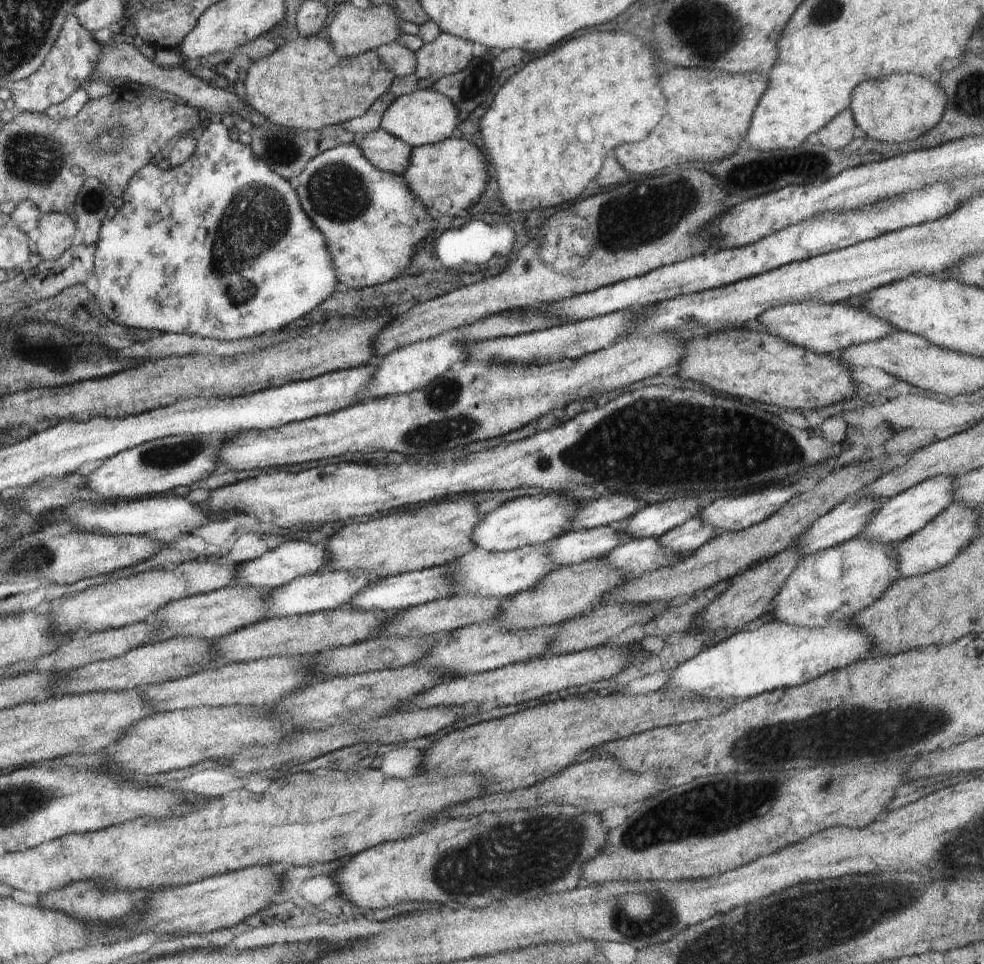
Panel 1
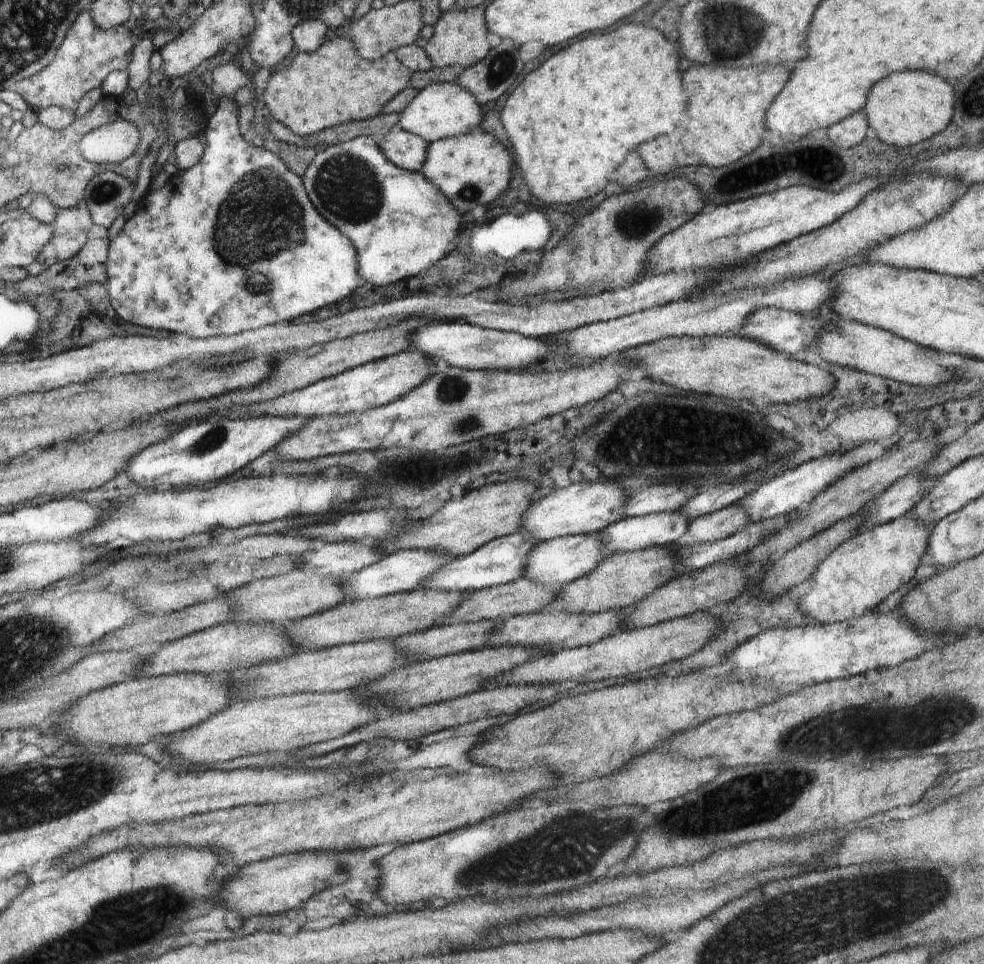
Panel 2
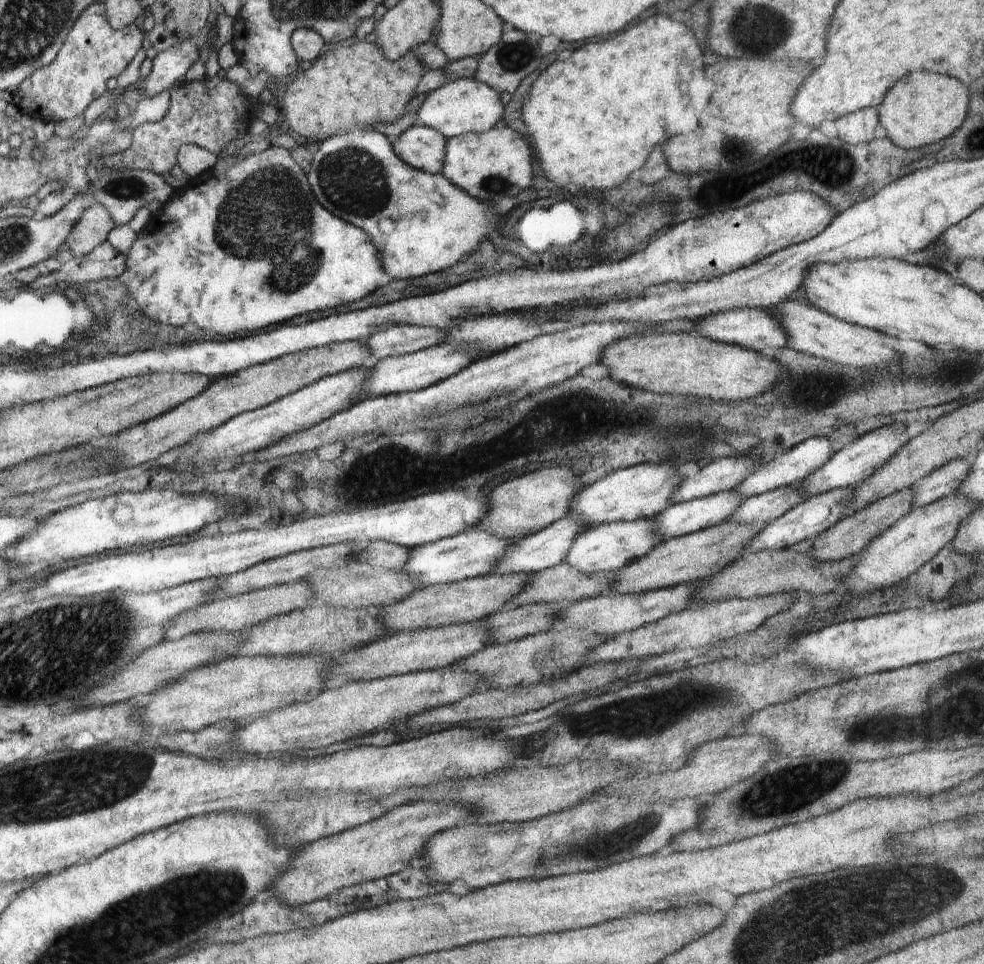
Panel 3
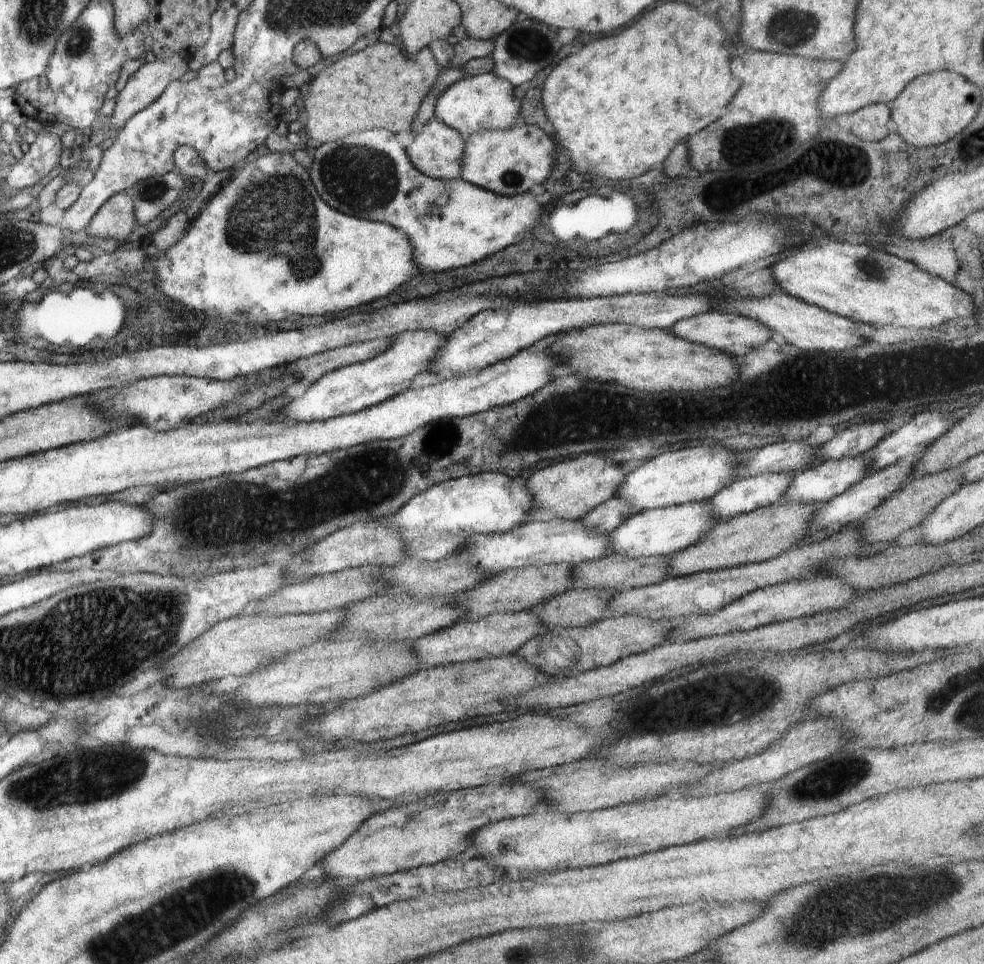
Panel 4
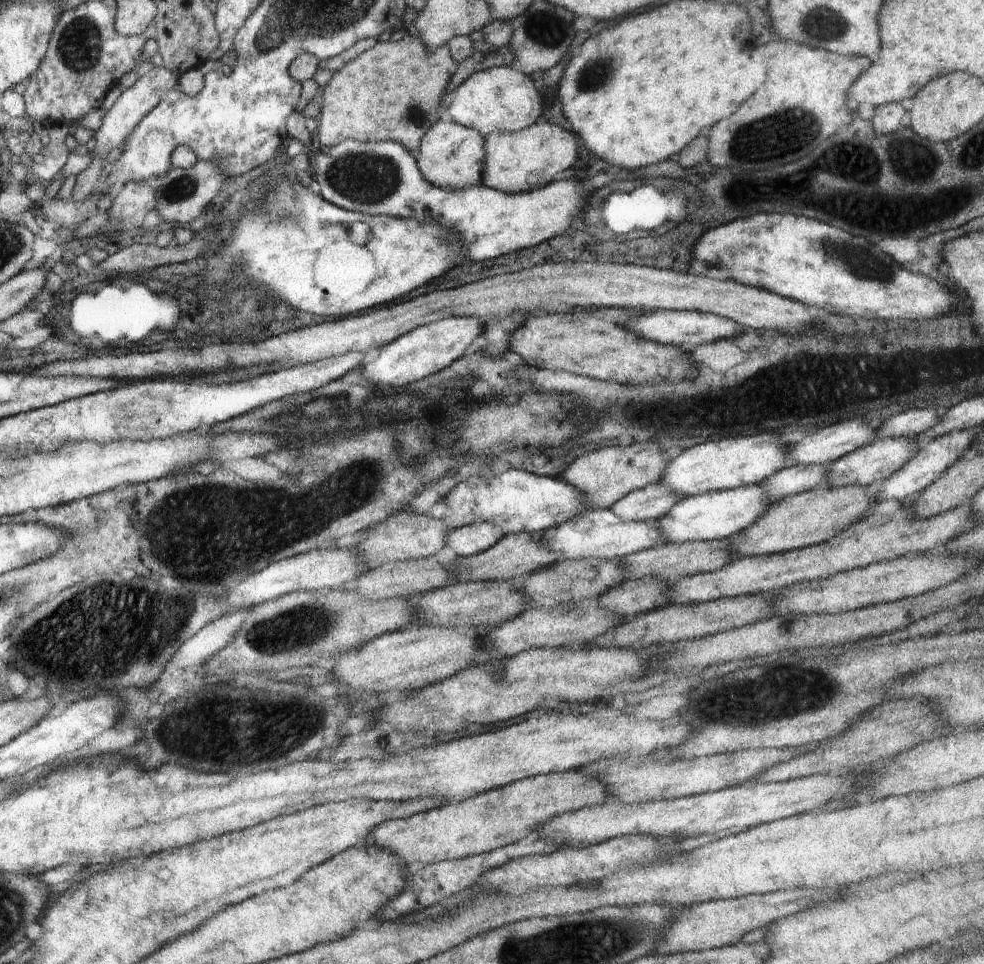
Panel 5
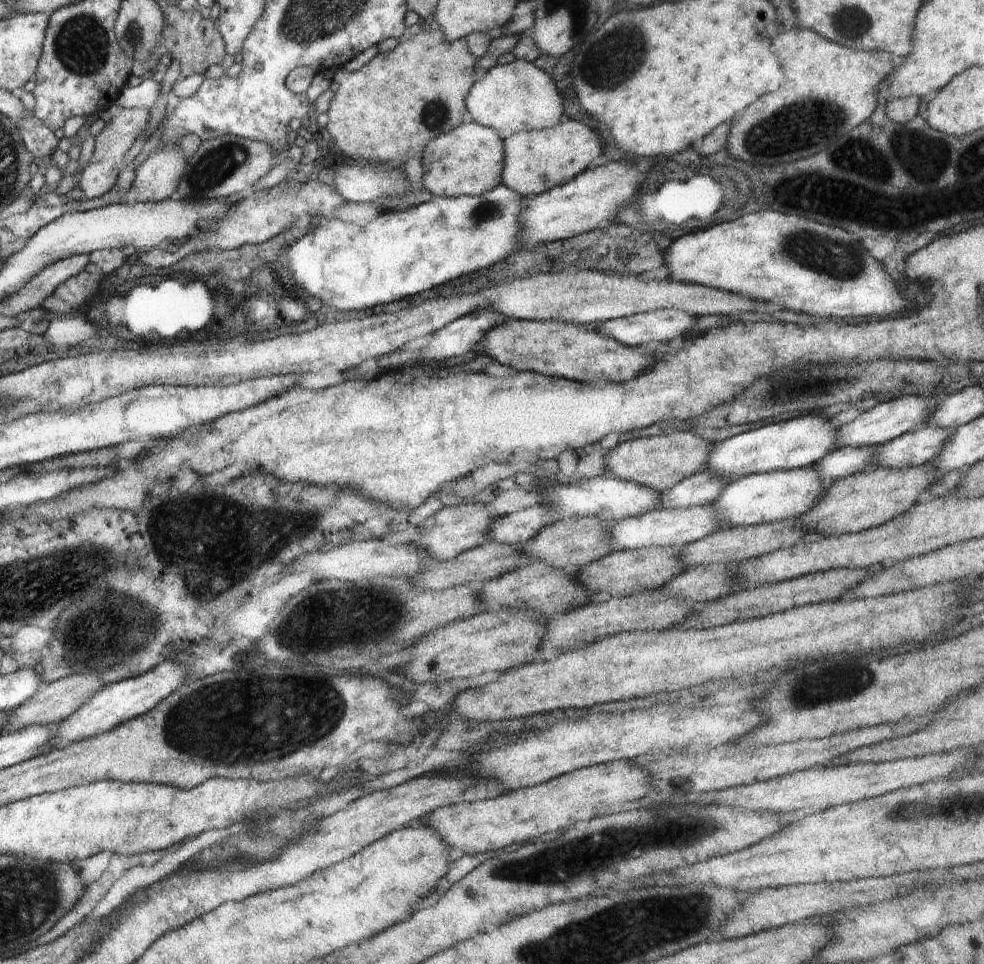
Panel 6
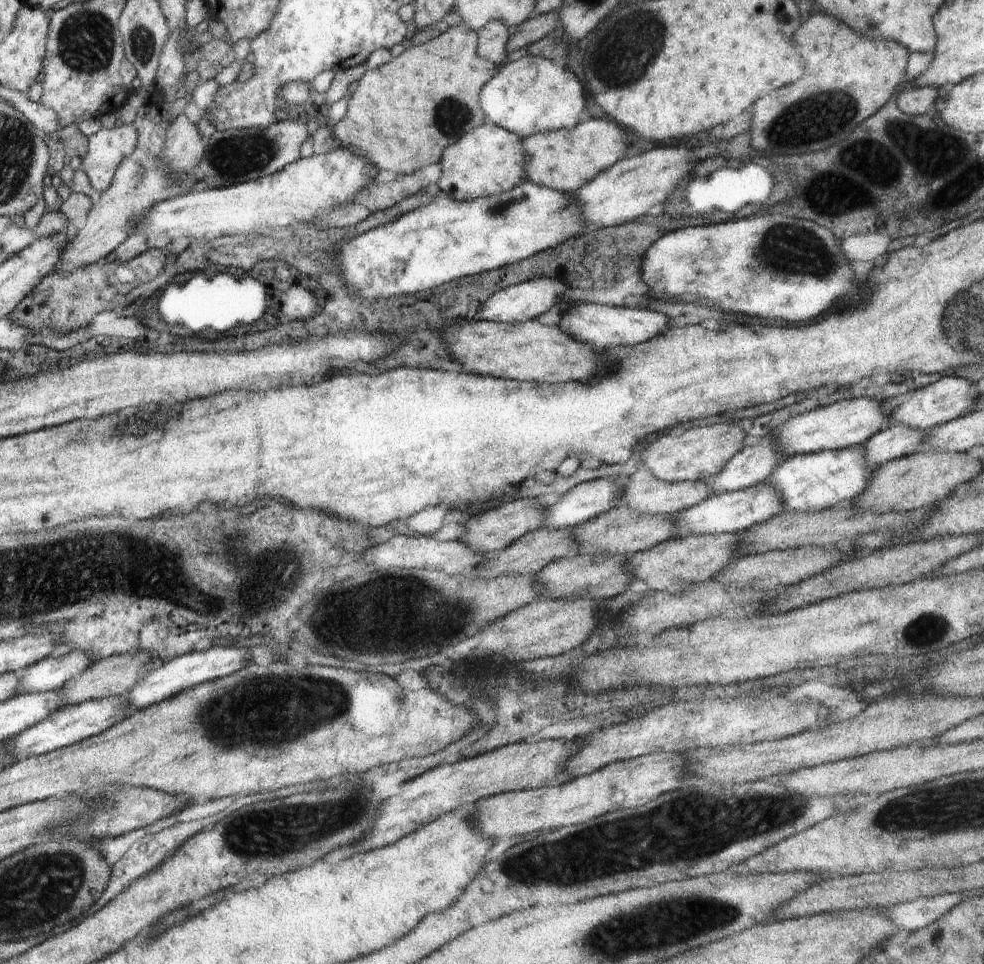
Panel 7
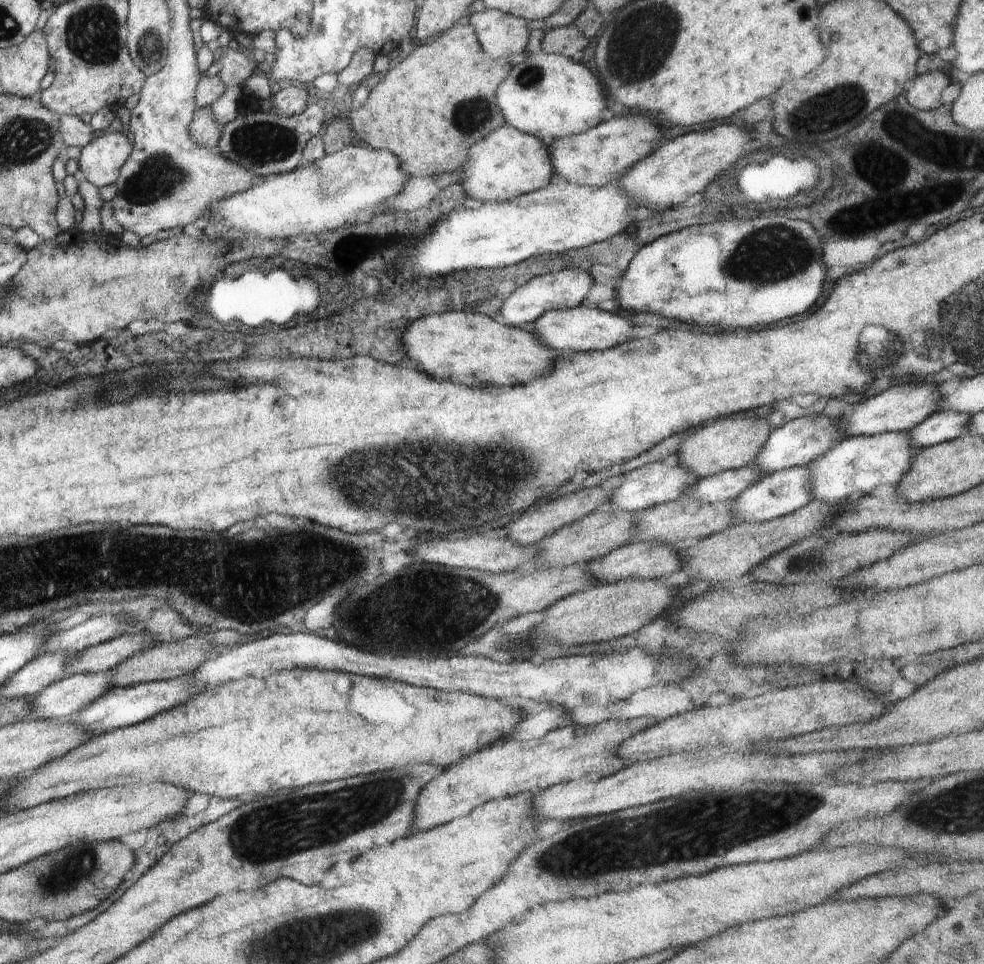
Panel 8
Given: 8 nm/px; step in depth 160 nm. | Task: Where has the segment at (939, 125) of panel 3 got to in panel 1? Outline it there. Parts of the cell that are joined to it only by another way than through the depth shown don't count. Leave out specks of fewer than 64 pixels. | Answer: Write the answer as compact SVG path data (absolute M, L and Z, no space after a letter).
M892 74L884 80L866 80L854 88L852 116L857 133L877 141L902 143L918 139L943 118L947 98L935 80L916 74Z

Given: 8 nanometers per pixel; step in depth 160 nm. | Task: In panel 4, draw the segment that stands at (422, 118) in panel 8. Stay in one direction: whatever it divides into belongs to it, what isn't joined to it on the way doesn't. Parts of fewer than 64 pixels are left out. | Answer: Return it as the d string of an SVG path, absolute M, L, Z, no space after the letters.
M380 41L326 66L303 89L300 104L304 115L304 138L328 143L370 128L406 132L426 94L440 76L440 68L428 49L422 48L416 55L407 55L401 46Z

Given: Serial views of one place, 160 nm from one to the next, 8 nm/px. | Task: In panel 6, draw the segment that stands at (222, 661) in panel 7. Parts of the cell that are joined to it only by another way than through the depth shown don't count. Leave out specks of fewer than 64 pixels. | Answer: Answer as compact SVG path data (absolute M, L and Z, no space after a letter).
M165 660L154 665L140 676L124 679L114 684L106 684L90 700L87 700L78 708L74 714L58 723L59 729L55 733L53 748L63 747L71 742L102 734L131 718L146 714L171 692L186 683L186 678L188 678L186 665L178 661Z

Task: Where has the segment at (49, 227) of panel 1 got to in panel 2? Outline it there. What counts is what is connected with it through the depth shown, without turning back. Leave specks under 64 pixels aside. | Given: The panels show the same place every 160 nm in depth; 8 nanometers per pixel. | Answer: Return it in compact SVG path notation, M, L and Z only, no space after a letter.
M79 205L76 208L58 210L51 225L54 226L53 238L50 238L51 254L59 260L65 260L73 258L85 246L87 234L94 222L88 208Z

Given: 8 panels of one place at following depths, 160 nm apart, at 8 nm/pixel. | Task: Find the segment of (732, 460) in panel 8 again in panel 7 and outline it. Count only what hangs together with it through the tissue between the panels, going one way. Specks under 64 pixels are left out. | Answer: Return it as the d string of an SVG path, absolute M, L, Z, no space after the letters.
M734 419L730 423L710 424L707 426L686 429L680 436L664 434L650 443L643 452L645 467L660 480L673 483L676 481L708 481L721 473L724 465L748 442L740 425L735 425Z

